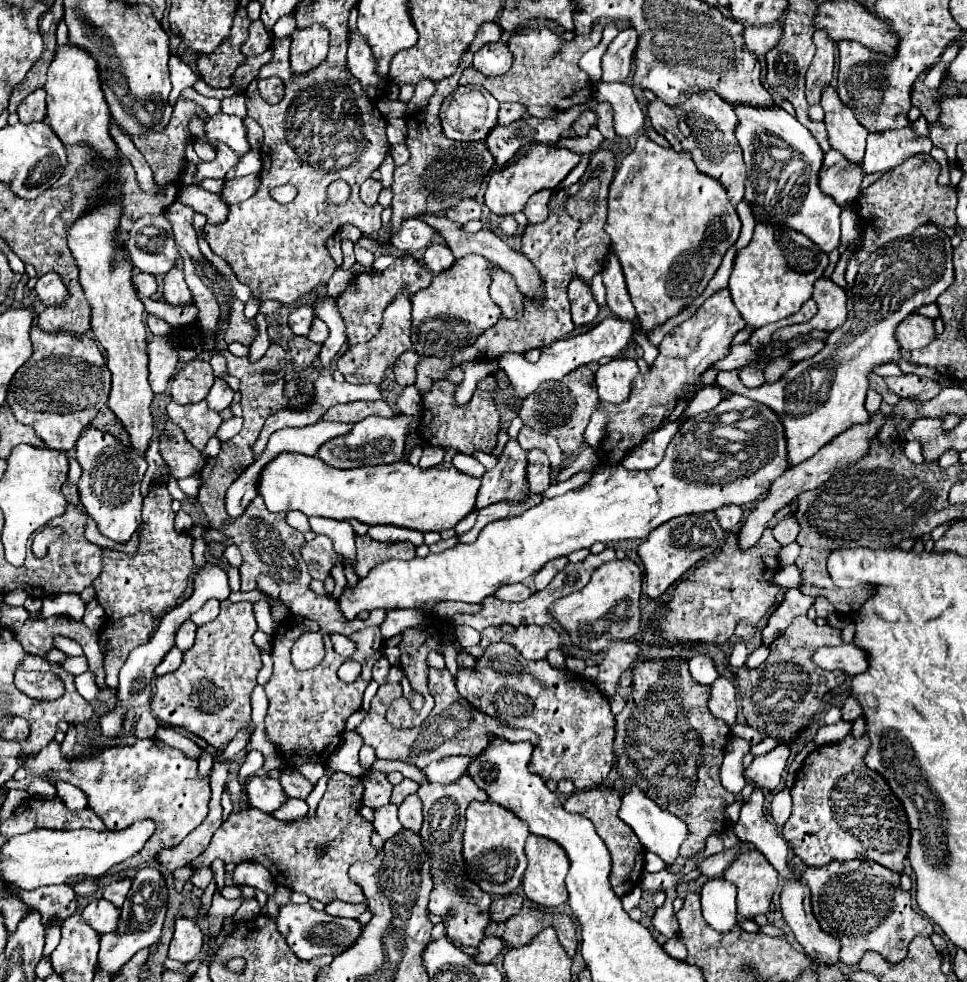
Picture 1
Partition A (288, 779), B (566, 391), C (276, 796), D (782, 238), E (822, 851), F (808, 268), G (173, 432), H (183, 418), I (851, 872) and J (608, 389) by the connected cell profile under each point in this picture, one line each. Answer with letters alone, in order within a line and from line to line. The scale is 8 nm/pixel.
A
B
C
D F
E
G
H
I
J

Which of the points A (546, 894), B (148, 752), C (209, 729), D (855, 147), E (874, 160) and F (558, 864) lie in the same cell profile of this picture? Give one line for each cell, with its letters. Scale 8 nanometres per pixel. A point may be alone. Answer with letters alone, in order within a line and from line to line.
A F
B
C
D
E

